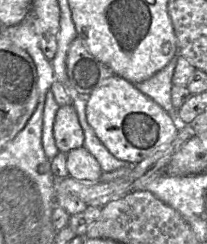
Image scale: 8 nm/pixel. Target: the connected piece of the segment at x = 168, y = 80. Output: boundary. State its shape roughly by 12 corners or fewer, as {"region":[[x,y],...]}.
{"region":[[174,56],[152,77],[134,85],[160,105],[178,129],[177,110],[171,102]]}

